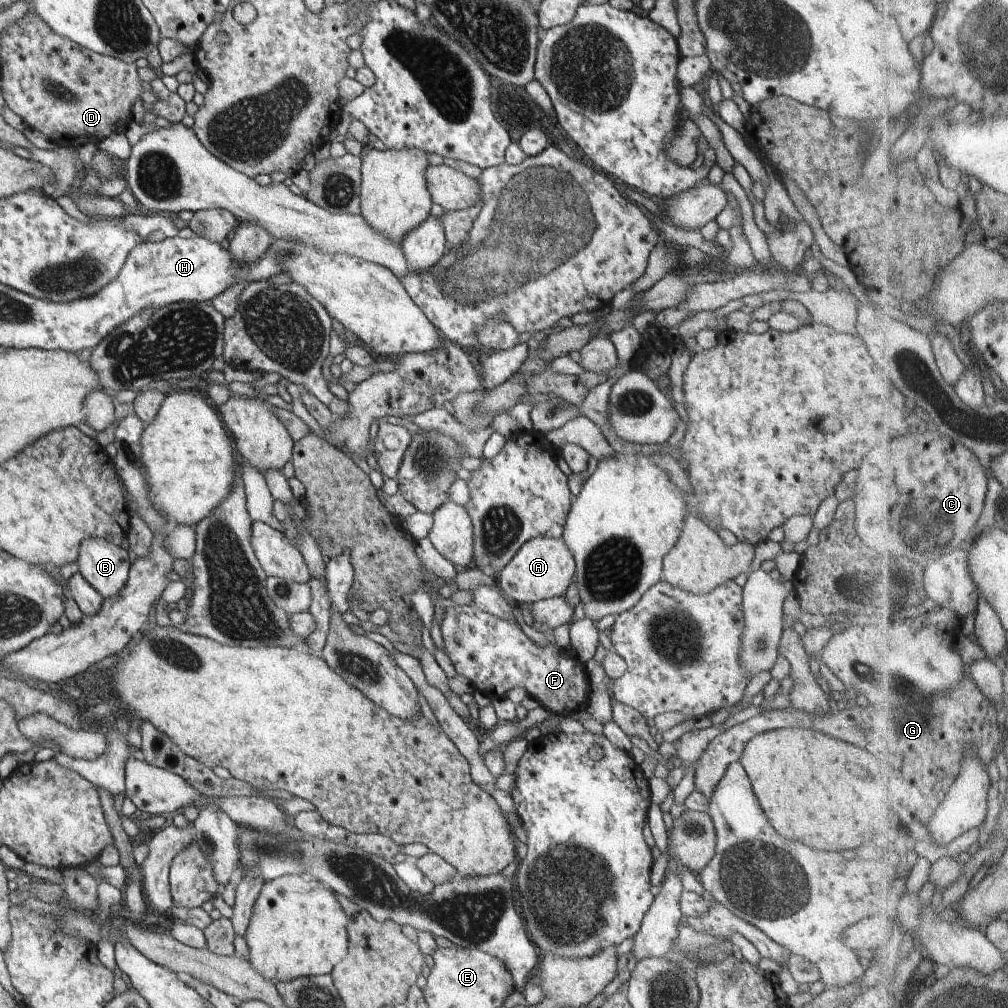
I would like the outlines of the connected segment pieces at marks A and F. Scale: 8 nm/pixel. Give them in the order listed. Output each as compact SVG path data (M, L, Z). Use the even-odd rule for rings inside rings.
M539 536L525 542L512 560L500 571L499 588L513 598L517 605L564 597L568 586L575 578L576 563L562 538Z
M476 604L448 607L441 624L441 633L447 658L450 658L458 674L468 678L471 686L488 697L504 698L515 686L523 686L527 694L534 697L548 711L566 715L584 707L589 693L589 682L584 666L571 652L561 651L556 644L549 642L546 650L534 645L526 636L518 622L500 618L483 611Z

